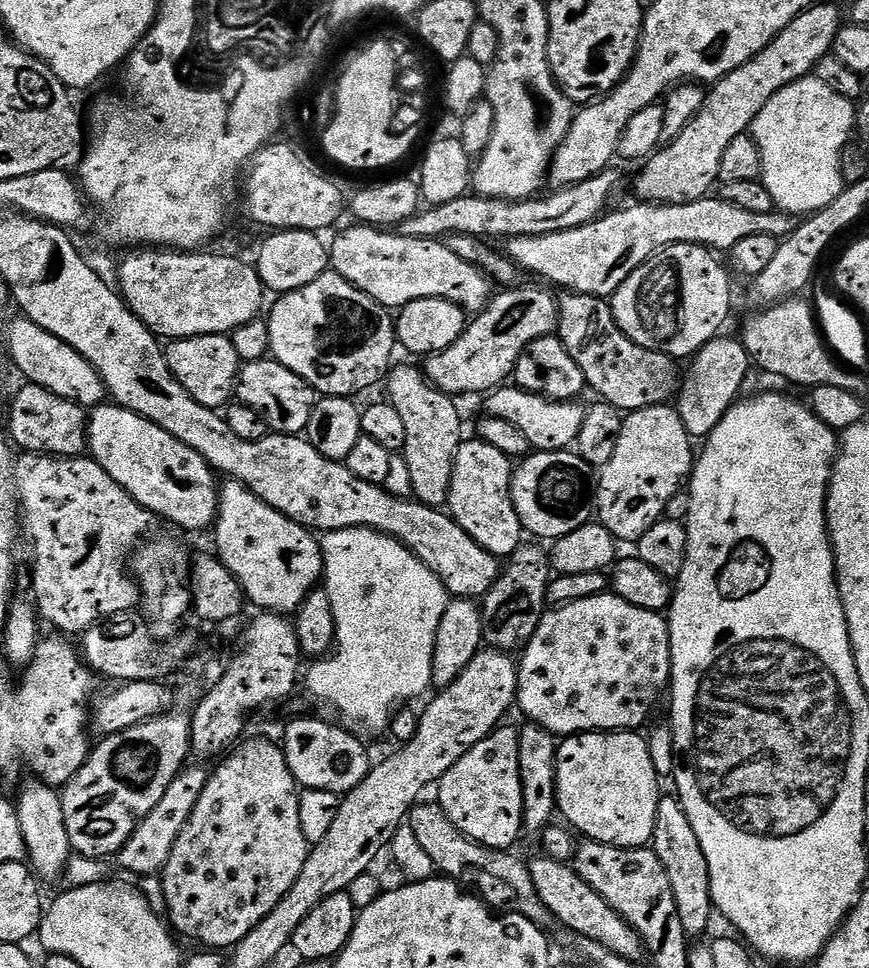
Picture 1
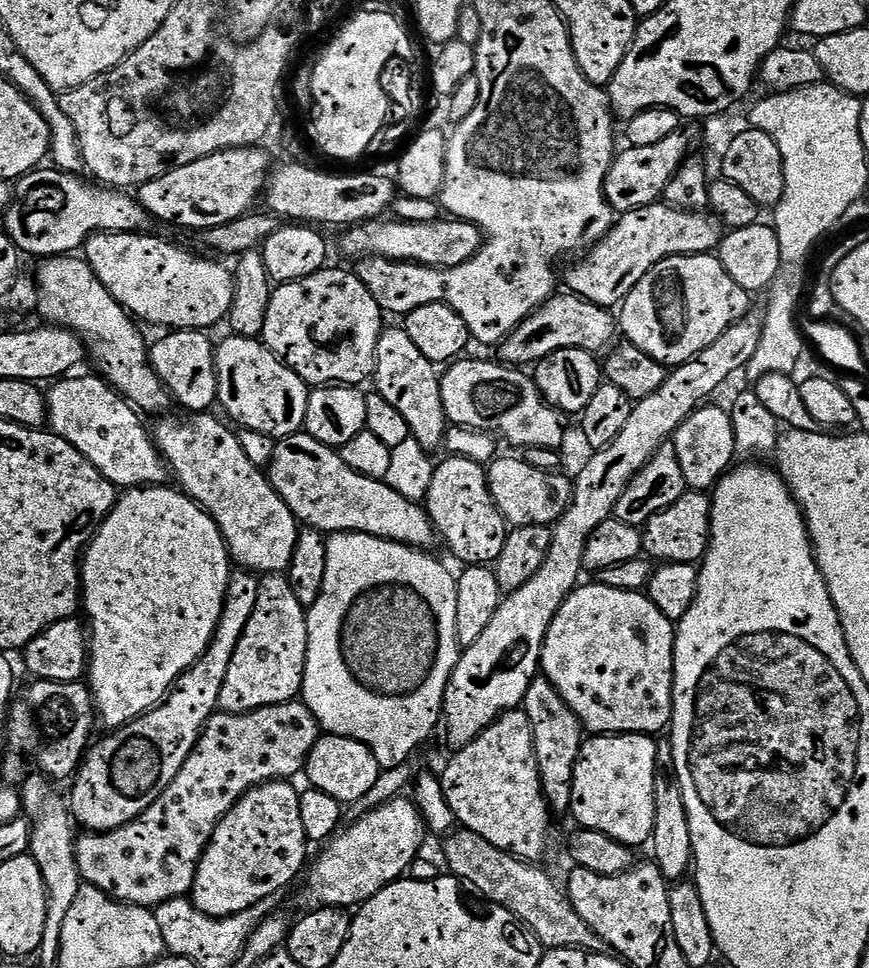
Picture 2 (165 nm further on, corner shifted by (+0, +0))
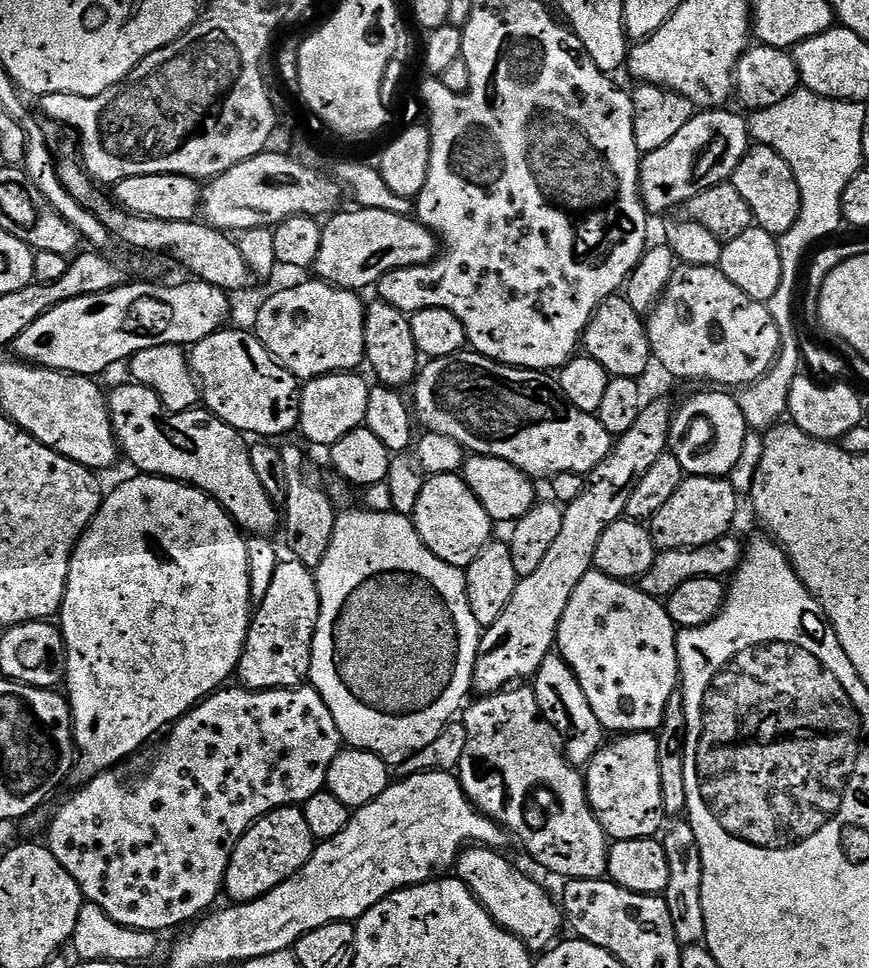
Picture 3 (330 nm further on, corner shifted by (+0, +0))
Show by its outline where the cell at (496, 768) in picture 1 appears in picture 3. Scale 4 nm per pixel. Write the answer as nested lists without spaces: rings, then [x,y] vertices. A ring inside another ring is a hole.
[[[512,686],[503,692],[493,692],[491,696],[477,699],[477,704],[463,713],[462,721],[468,737],[465,754],[458,767],[459,782],[468,799],[515,839],[517,836],[524,843],[525,850],[542,867],[568,880],[603,880],[608,876],[610,837],[588,801],[586,780],[581,769],[568,761],[564,737],[544,717],[535,691],[524,687],[528,686]],[[531,796],[532,824],[528,824],[528,799]]]

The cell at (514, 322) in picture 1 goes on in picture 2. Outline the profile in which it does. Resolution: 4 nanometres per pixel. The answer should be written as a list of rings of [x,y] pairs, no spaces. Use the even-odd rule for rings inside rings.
[[[557,294],[550,297],[538,311],[531,312],[505,338],[498,348],[499,359],[509,366],[535,366],[542,358],[554,354],[554,350],[577,348],[600,354],[603,348],[608,350],[613,347],[612,339],[615,336],[618,336],[618,320],[609,309],[600,308],[575,294]]]

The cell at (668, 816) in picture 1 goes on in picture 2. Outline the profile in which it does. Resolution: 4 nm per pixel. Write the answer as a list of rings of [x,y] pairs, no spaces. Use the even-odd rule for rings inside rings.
[[[661,739],[657,743],[656,748],[656,766],[655,766],[655,780],[654,780],[654,804],[655,804],[655,822],[654,832],[650,841],[650,849],[654,856],[652,856],[653,863],[655,863],[659,872],[662,873],[665,880],[669,882],[681,881],[687,870],[691,869],[692,859],[692,839],[690,838],[689,816],[686,814],[685,800],[682,798],[681,786],[677,780],[676,767],[674,766],[672,744],[669,739]]]

